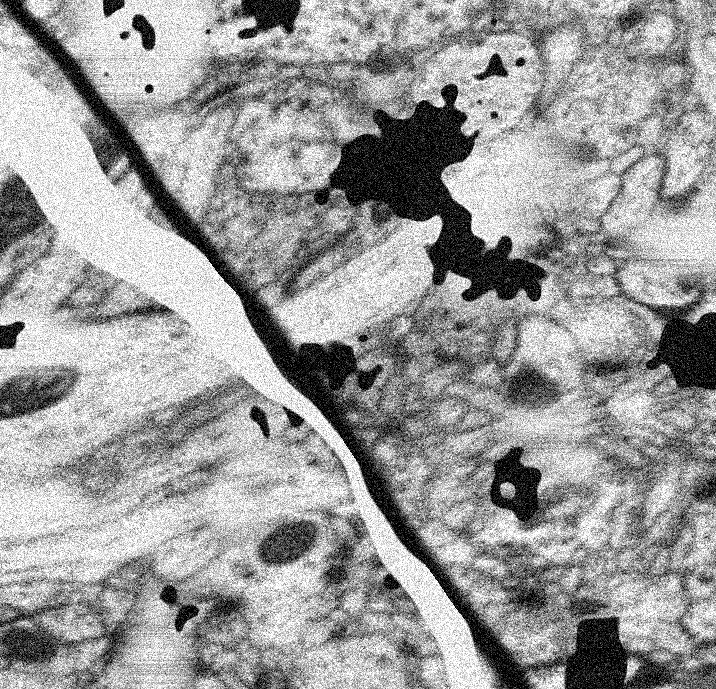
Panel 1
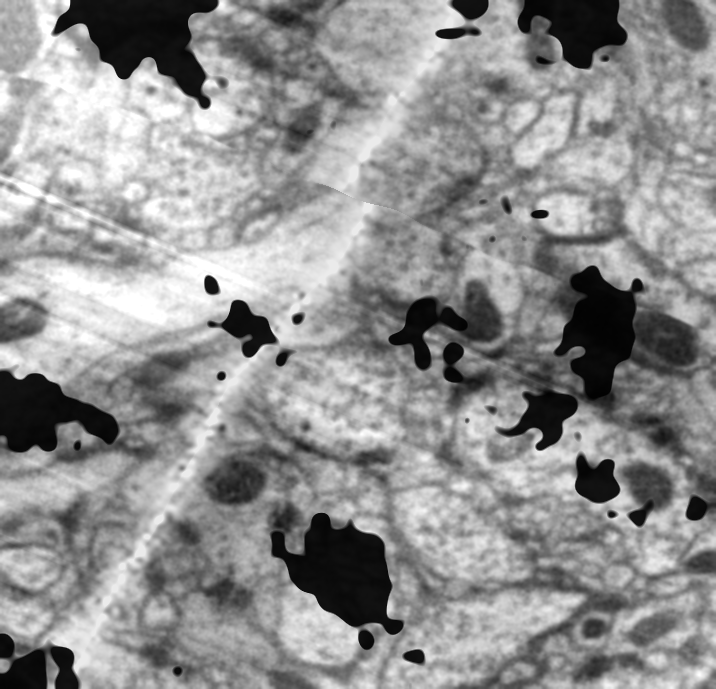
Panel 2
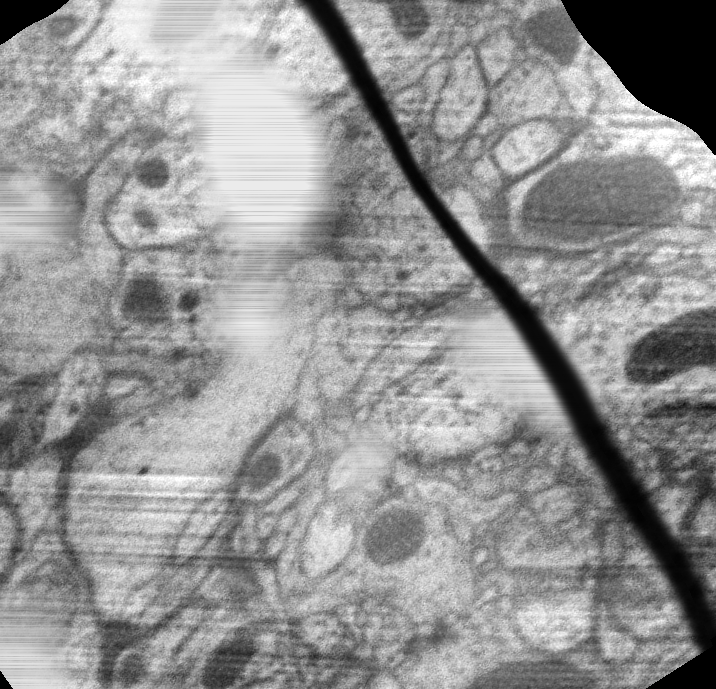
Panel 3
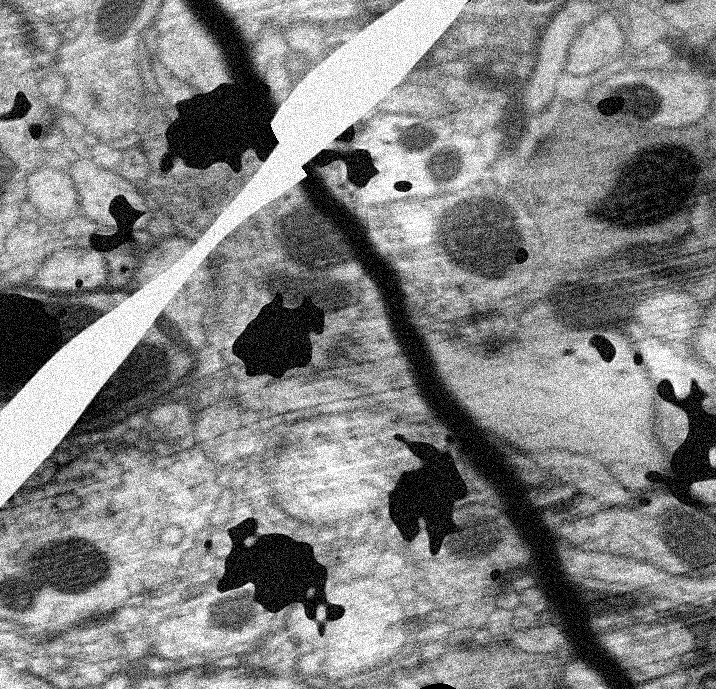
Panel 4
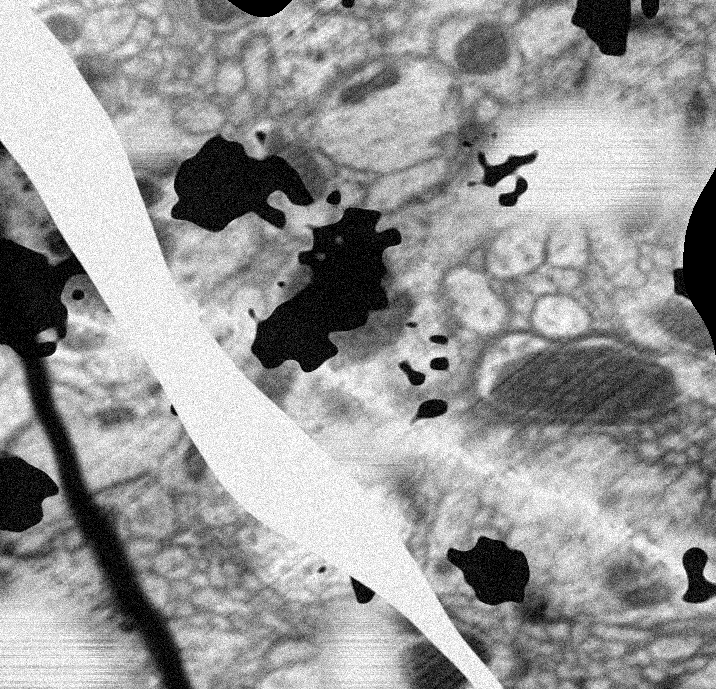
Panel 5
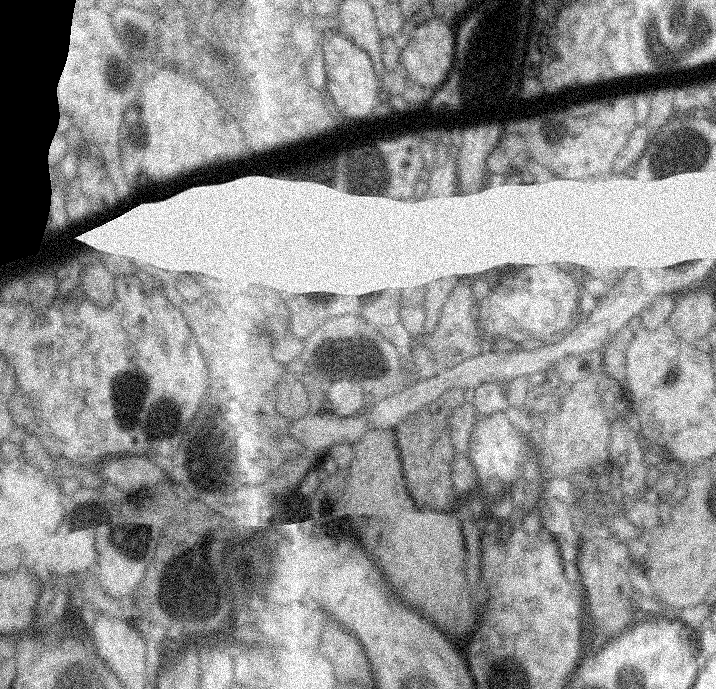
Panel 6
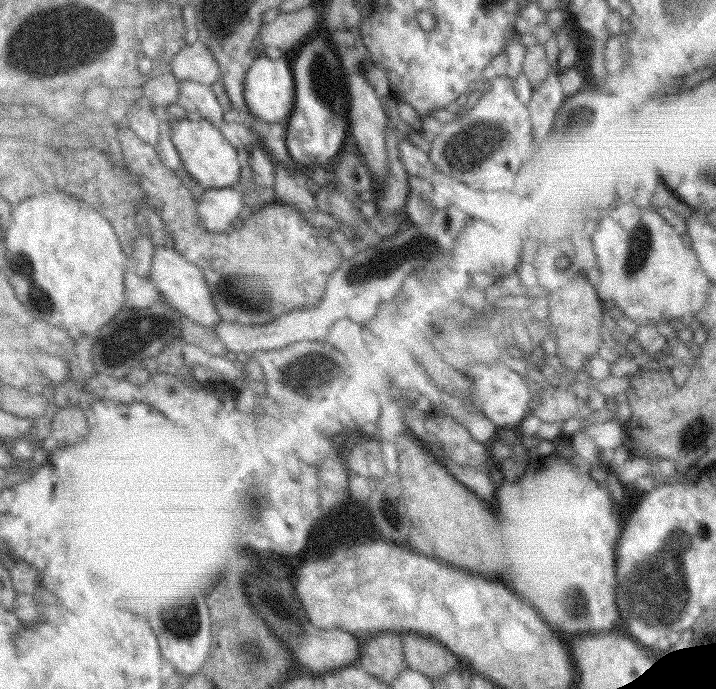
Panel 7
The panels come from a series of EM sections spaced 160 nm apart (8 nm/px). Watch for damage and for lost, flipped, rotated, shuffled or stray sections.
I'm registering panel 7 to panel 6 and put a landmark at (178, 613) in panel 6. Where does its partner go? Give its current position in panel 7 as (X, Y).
(258, 687)

